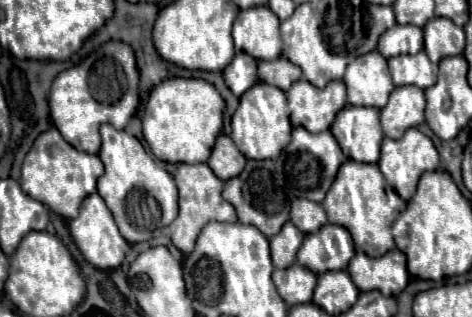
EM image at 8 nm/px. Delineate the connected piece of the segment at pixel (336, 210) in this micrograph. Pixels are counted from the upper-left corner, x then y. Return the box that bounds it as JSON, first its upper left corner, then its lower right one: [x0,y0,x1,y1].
[321,160,409,256]

